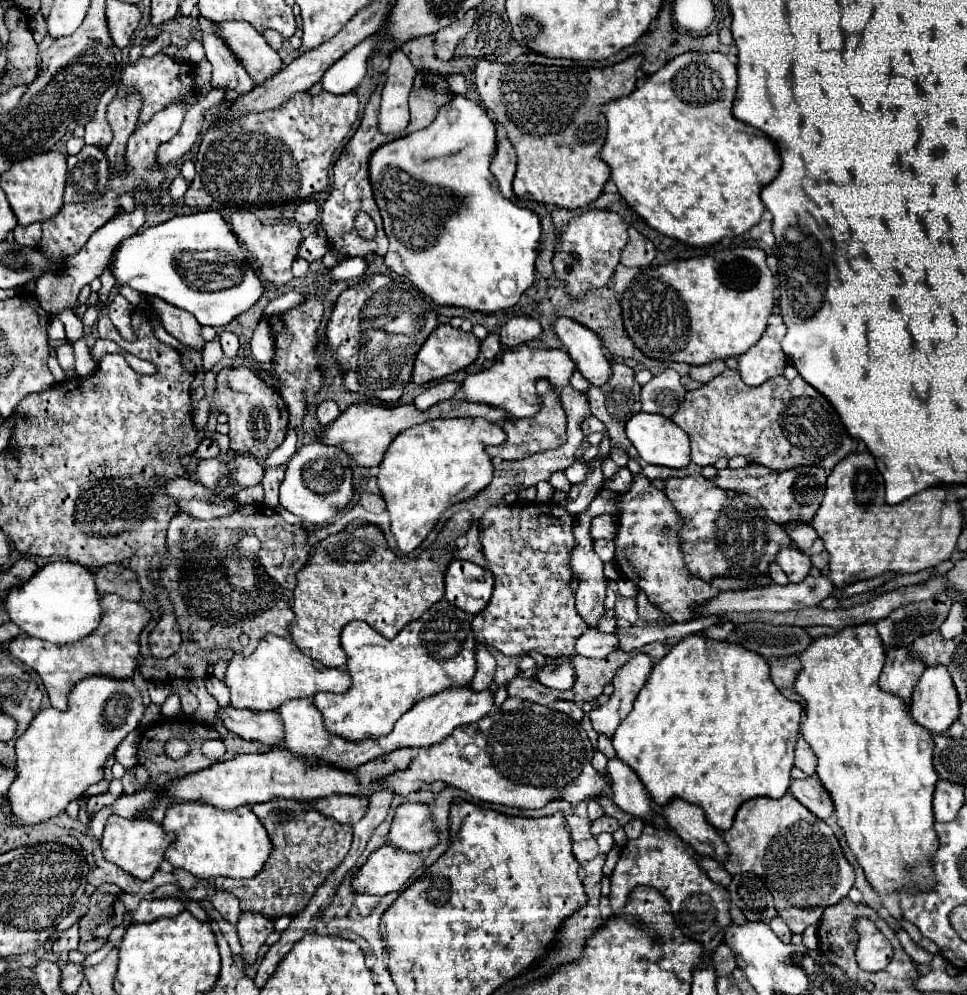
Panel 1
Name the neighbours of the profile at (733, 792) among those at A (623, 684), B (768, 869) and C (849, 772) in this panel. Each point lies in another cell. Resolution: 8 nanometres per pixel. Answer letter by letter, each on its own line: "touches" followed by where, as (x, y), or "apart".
A: touches (633, 702)
B: touches (751, 799)
C: touches (801, 719)

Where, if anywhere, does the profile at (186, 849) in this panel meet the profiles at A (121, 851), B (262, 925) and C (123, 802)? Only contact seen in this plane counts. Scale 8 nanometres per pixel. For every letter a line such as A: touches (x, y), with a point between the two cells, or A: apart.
A: touches (172, 841)
B: apart
C: touches (165, 812)

